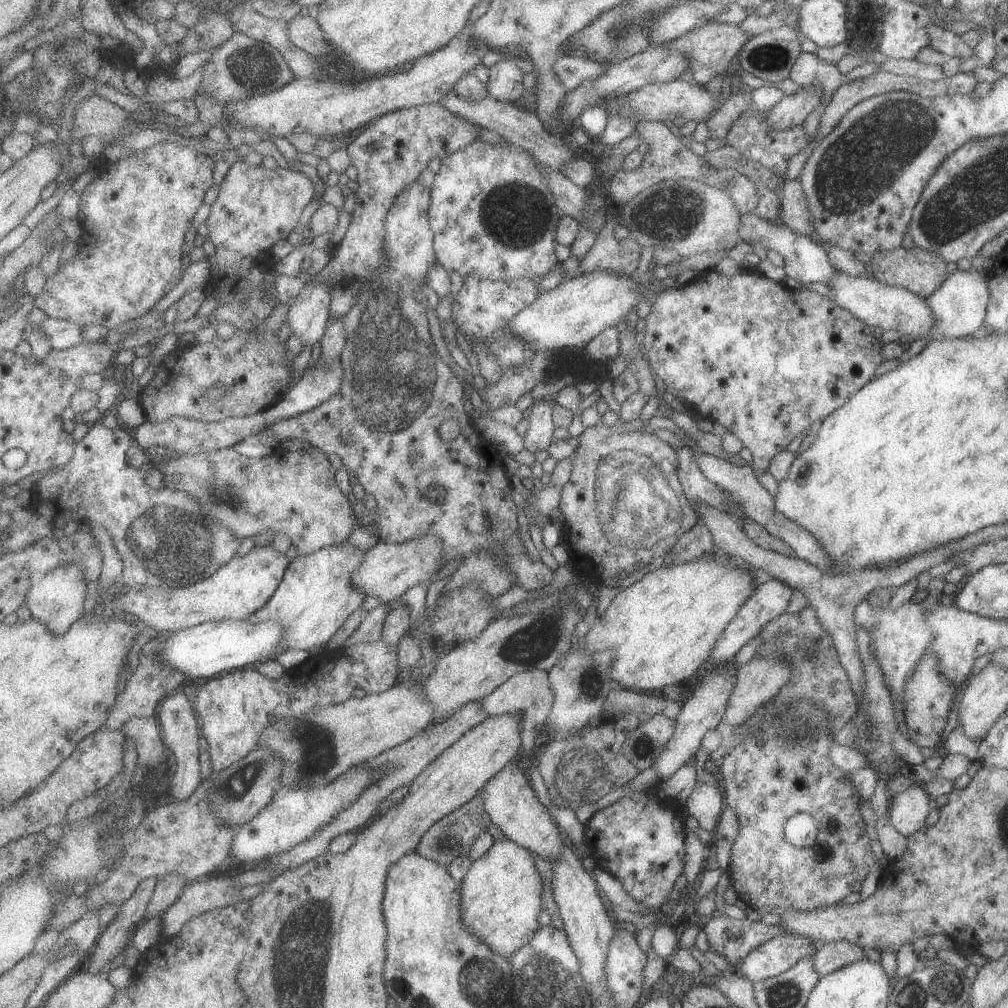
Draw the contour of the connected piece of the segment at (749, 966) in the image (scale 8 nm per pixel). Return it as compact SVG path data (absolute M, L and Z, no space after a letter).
M779 934L751 949L735 966L735 972L749 982L759 982L791 968L799 958L812 956L816 949L809 937Z

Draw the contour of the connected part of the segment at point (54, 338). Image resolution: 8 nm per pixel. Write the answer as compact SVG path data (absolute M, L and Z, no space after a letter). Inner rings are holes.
M48 316L39 324L39 327L45 336L49 336L51 344L57 350L67 350L86 340L85 337L81 336L81 326L75 322L69 322L69 320Z

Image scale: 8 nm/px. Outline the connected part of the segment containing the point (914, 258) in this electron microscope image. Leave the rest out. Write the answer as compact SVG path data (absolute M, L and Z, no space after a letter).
M917 246L911 248L895 248L893 250L879 250L870 255L870 261L865 265L865 270L871 271L872 277L887 284L887 286L903 287L919 298L927 298L945 278L952 267L948 266L939 256L925 252Z

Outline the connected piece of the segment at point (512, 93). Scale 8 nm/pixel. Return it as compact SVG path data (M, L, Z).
M513 57L502 58L490 69L490 79L487 88L491 97L501 101L513 101L519 103L525 96L525 86L523 86L523 70L517 65L517 60Z

